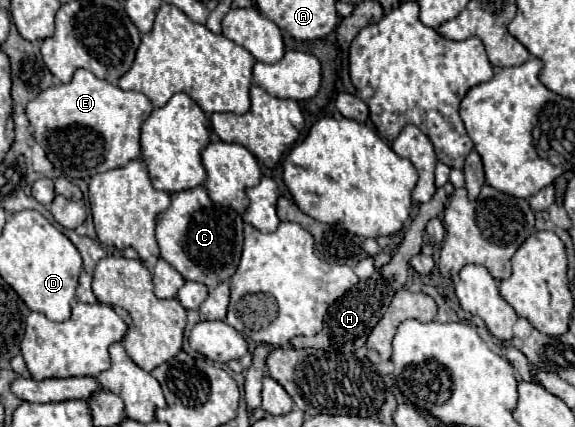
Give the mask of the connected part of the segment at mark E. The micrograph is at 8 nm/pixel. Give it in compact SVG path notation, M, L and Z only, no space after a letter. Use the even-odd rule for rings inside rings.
M77 70L69 84L43 90L27 104L27 118L35 128L35 142L43 146L51 164L67 178L91 178L109 168L121 168L141 156L137 132L141 120L153 112L153 104L141 92L125 92L107 80L95 78L89 70Z

